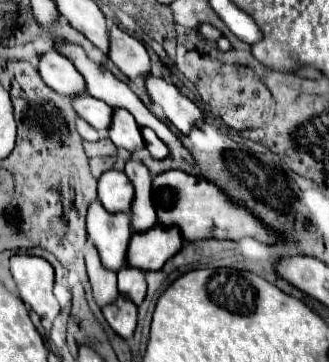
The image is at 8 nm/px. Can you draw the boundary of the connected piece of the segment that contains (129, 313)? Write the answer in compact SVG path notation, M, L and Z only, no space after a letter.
M123 294L113 304L103 306L103 316L107 318L109 326L125 340L129 340L137 326L137 306Z

